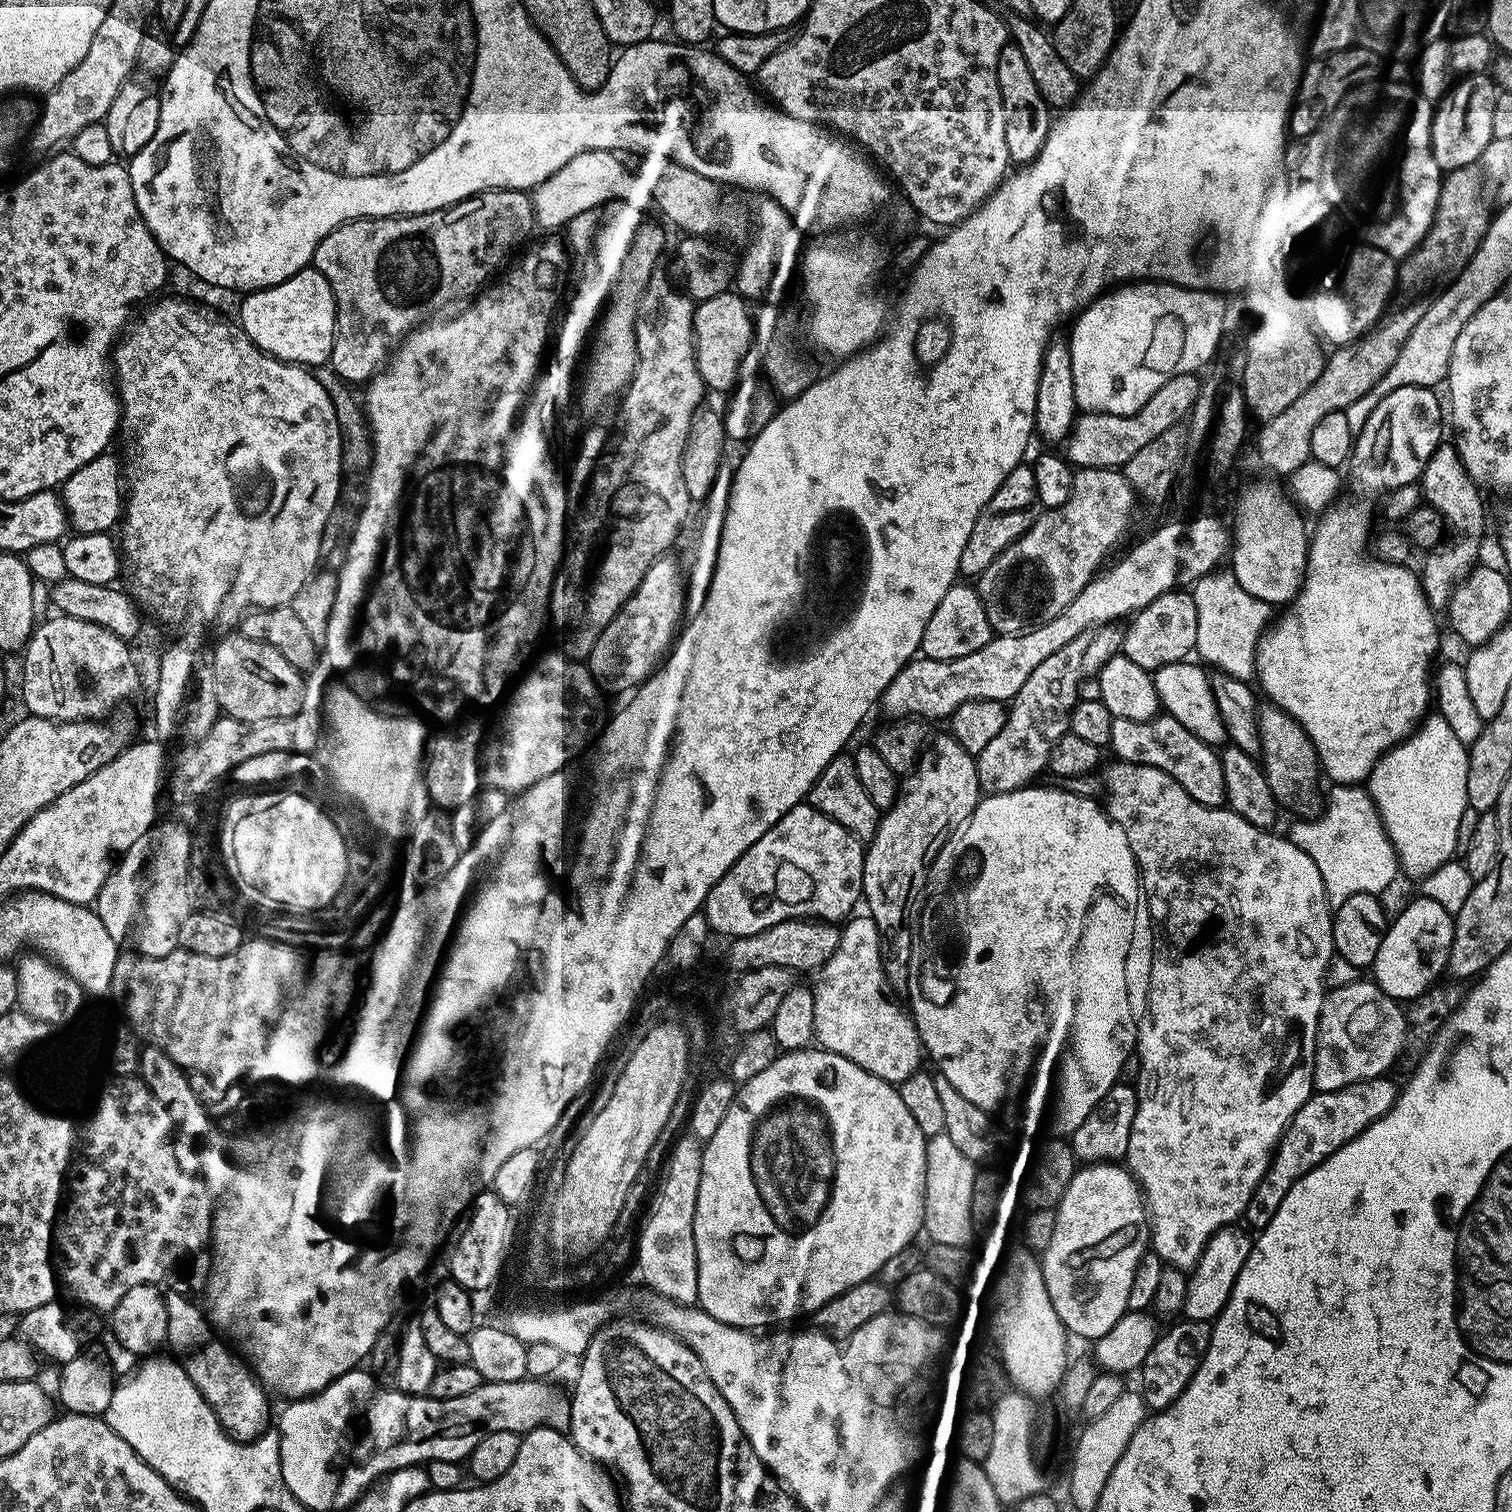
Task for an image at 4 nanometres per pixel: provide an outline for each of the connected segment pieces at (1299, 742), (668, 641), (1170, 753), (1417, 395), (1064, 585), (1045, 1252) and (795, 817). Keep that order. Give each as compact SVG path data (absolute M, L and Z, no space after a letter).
M1268 702L1259 709L1260 756L1264 777L1274 794L1277 805L1297 808L1304 814L1307 808L1316 804L1316 772L1318 776L1318 753L1312 740L1302 730L1302 726L1290 714L1286 714L1277 704Z
M665 554L646 570L642 582L638 582L638 590L634 590L632 597L602 630L598 642L594 642L586 663L596 683L608 694L631 693L639 688L671 653L685 616L686 577L682 564L672 554Z
M1157 714L1152 720L1115 717L1110 730L1110 751L1115 759L1154 766L1170 774L1170 778L1174 778L1174 782L1178 782L1178 786L1182 786L1182 790L1186 790L1190 798L1202 802L1202 806L1225 807L1228 799L1226 778L1217 749L1202 742L1202 738L1186 730L1186 726L1182 726L1182 722L1178 722L1173 716Z
M1417 384L1402 386L1384 396L1368 416L1355 437L1350 457L1352 480L1362 495L1379 497L1385 490L1419 481L1428 460L1442 443L1440 423L1446 420L1445 409L1440 409L1434 393L1432 388Z
M1079 469L1072 497L1062 506L1041 511L1030 530L1010 542L975 581L975 590L982 598L993 633L1026 632L1062 614L1101 571L1108 551L1127 534L1136 504L1136 491L1123 471Z
M1109 1162L1090 1164L1075 1172L1054 1211L1054 1230L1050 1234L1050 1242L1042 1249L1044 1281L1069 1333L1073 1337L1081 1336L1084 1340L1095 1342L1107 1334L1118 1322L1118 1318L1122 1318L1128 1311L1134 1270L1138 1270L1138 1262L1150 1248L1150 1209L1144 1199L1140 1181L1127 1167Z
M807 802L798 803L777 824L770 826L770 830L766 830L766 834L762 834L762 838L758 838L758 842L754 842L754 846L750 846L750 850L746 850L746 854L742 854L742 858L738 858L732 869L710 890L702 909L708 919L708 927L713 933L721 932L727 938L746 936L746 928L750 928L750 924L754 924L752 928L758 930L762 922L752 922L758 912L756 908L766 912L766 906L758 906L758 896L762 904L762 896L770 894L772 888L780 888L778 896L782 900L800 900L808 898L812 892L818 892L824 900L834 900L834 922L843 921L853 915L852 907L856 903L859 905L862 900L865 851L865 845L854 834L850 834L846 826L831 820L825 812L820 812Z

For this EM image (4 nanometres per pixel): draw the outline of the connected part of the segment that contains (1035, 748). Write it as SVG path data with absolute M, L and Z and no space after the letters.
M1116 622L1099 624L1096 628L1078 634L1078 638L1074 638L1074 642L1066 642L1066 646L1062 646L1062 650L1058 650L1058 654L1050 654L1050 658L1046 658L1046 662L1040 663L1034 669L1034 674L1030 674L1030 678L1026 678L1022 690L1018 690L1018 694L1010 702L1002 730L998 730L998 734L981 752L975 753L976 773L981 793L997 796L1003 792L1013 792L1019 788L1029 787L1035 781L1032 779L1040 771L1043 773L1047 769L1050 754L1062 735L1062 729L1060 729L1062 720L1056 716L1067 717L1079 697L1080 684L1086 679L1095 677L1103 664L1111 656L1117 655L1121 651L1125 629L1120 627L1121 625Z

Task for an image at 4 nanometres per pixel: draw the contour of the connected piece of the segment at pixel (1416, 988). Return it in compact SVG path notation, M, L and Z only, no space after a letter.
M1428 896L1419 899L1410 901L1389 923L1382 946L1378 946L1378 958L1370 969L1371 975L1376 975L1374 983L1397 1002L1418 998L1445 975L1454 942L1453 913Z

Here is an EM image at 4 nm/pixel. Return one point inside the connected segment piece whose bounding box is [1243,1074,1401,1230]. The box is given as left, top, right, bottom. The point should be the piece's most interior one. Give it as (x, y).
(1323, 1124)

